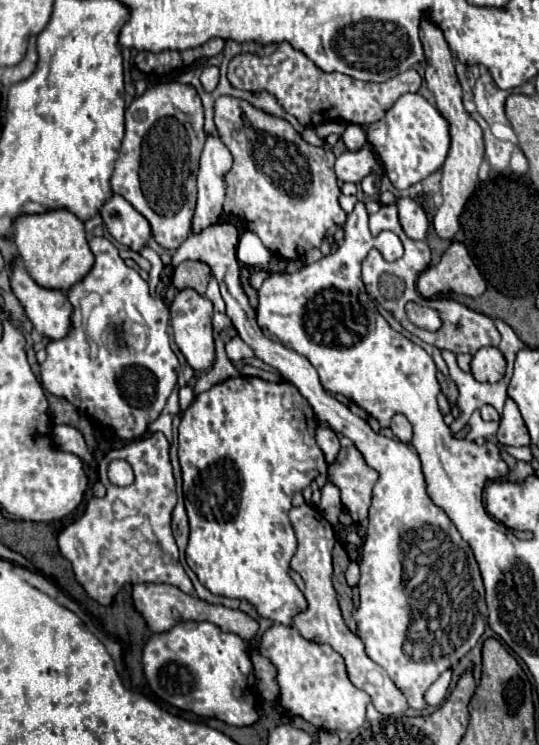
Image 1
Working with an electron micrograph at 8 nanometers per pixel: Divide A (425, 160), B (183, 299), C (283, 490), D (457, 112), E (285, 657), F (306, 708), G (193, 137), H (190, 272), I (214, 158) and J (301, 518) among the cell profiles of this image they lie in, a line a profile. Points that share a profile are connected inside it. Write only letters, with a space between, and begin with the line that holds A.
A
B
C
D
E F
G
H
I
J

